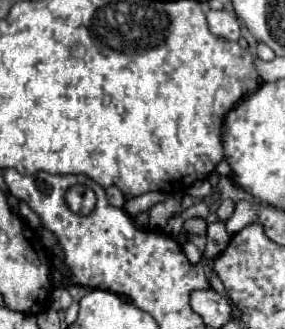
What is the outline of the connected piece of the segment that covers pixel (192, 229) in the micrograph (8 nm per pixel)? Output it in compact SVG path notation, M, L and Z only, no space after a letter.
M189 219L189 221L183 223L183 229L185 229L189 235L205 235L207 223L205 223L205 219Z

